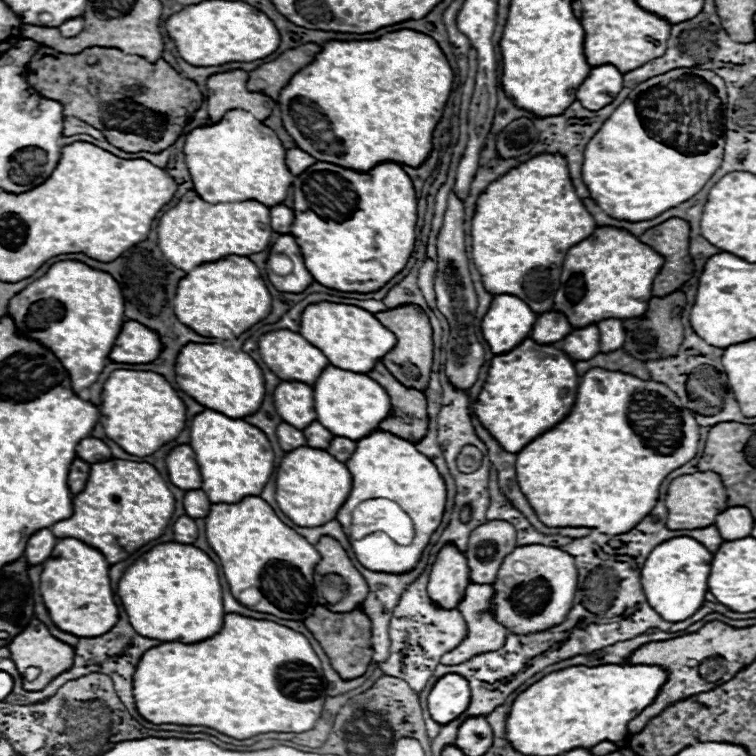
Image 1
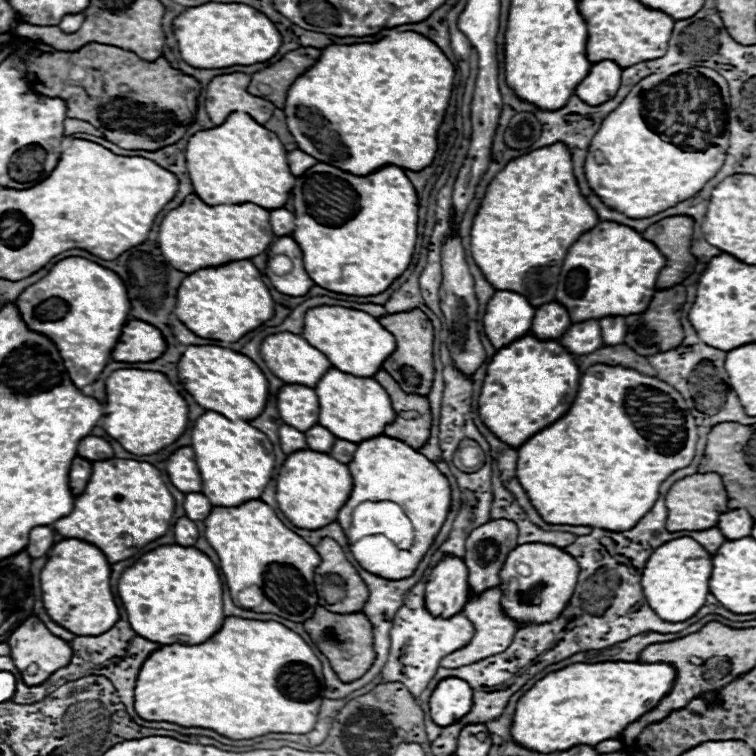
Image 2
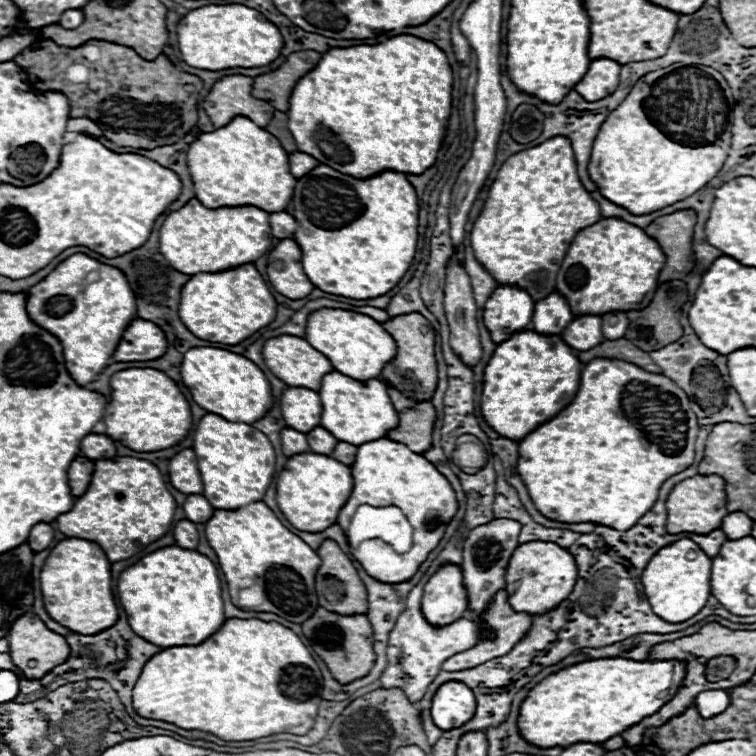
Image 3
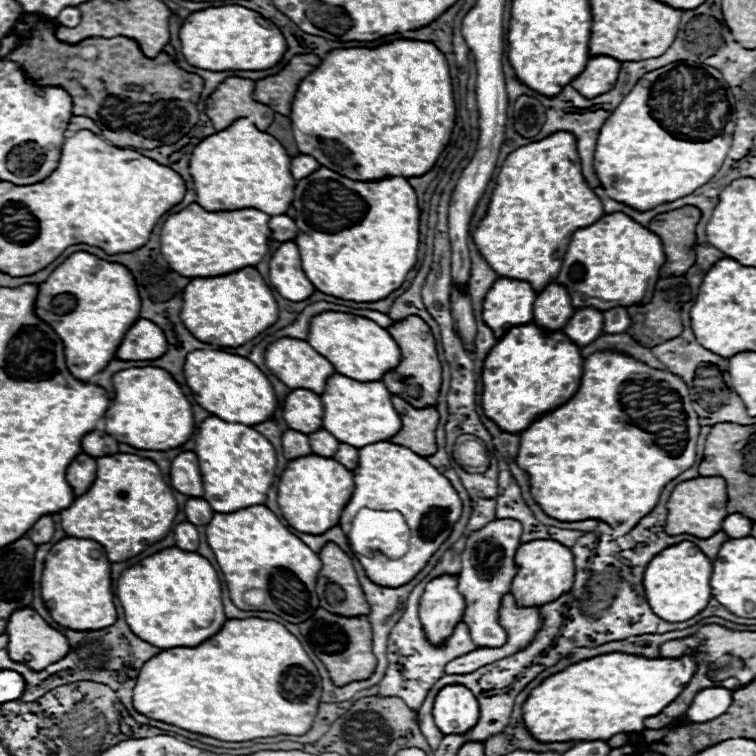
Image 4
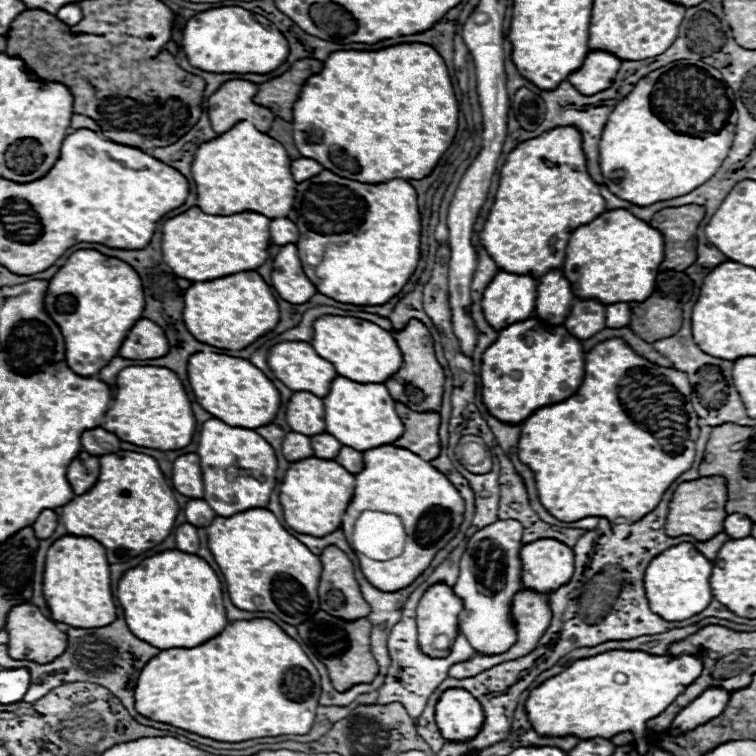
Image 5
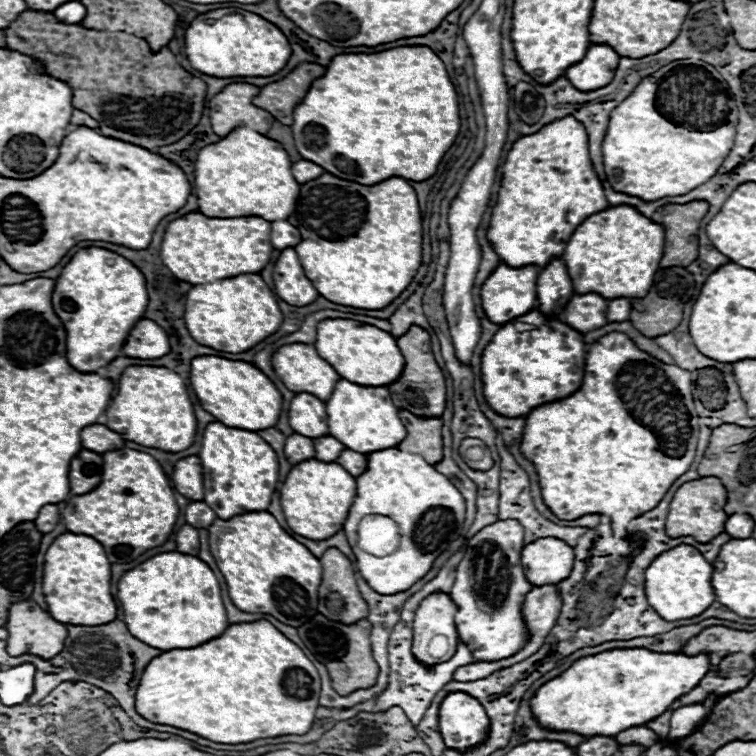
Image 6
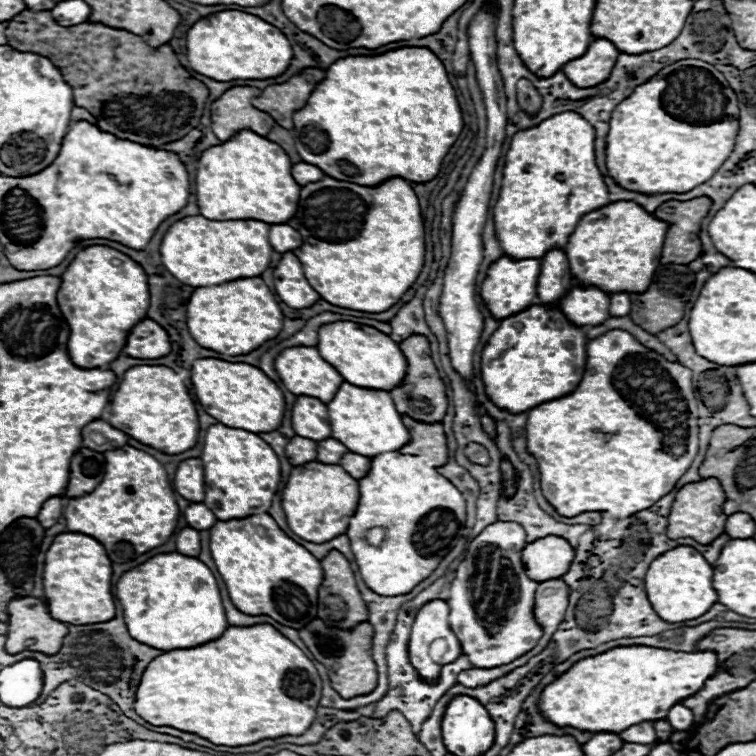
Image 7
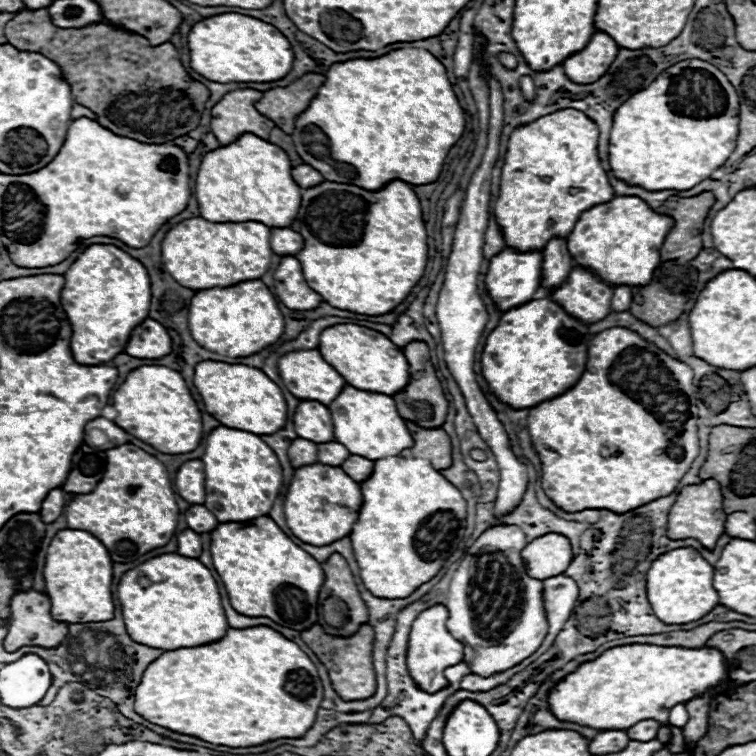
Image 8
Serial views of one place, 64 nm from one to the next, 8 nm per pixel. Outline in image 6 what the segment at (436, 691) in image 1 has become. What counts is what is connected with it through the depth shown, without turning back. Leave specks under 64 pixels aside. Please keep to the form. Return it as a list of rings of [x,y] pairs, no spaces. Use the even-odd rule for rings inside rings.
[[[452,692],[440,704],[440,734],[448,748],[466,752],[488,738],[488,714],[482,704],[464,694]]]

